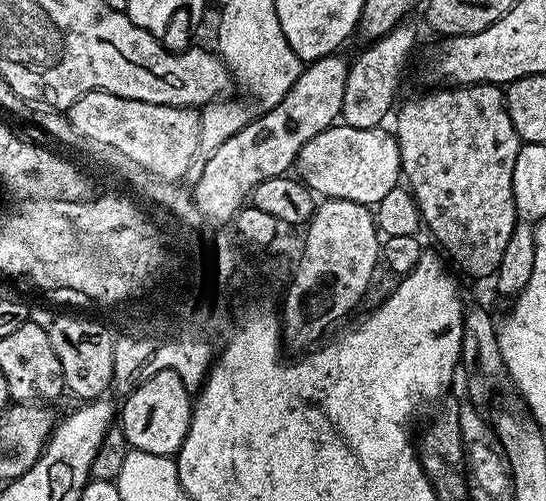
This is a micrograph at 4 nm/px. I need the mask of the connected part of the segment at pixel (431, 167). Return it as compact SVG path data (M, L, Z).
M498 85L441 86L436 90L438 92L413 96L402 108L400 105L396 109L395 135L403 180L413 193L427 232L429 228L430 234L445 247L444 255L450 261L453 259L469 276L492 277L519 222L513 197L513 175L515 158L523 141L511 122L505 93Z

